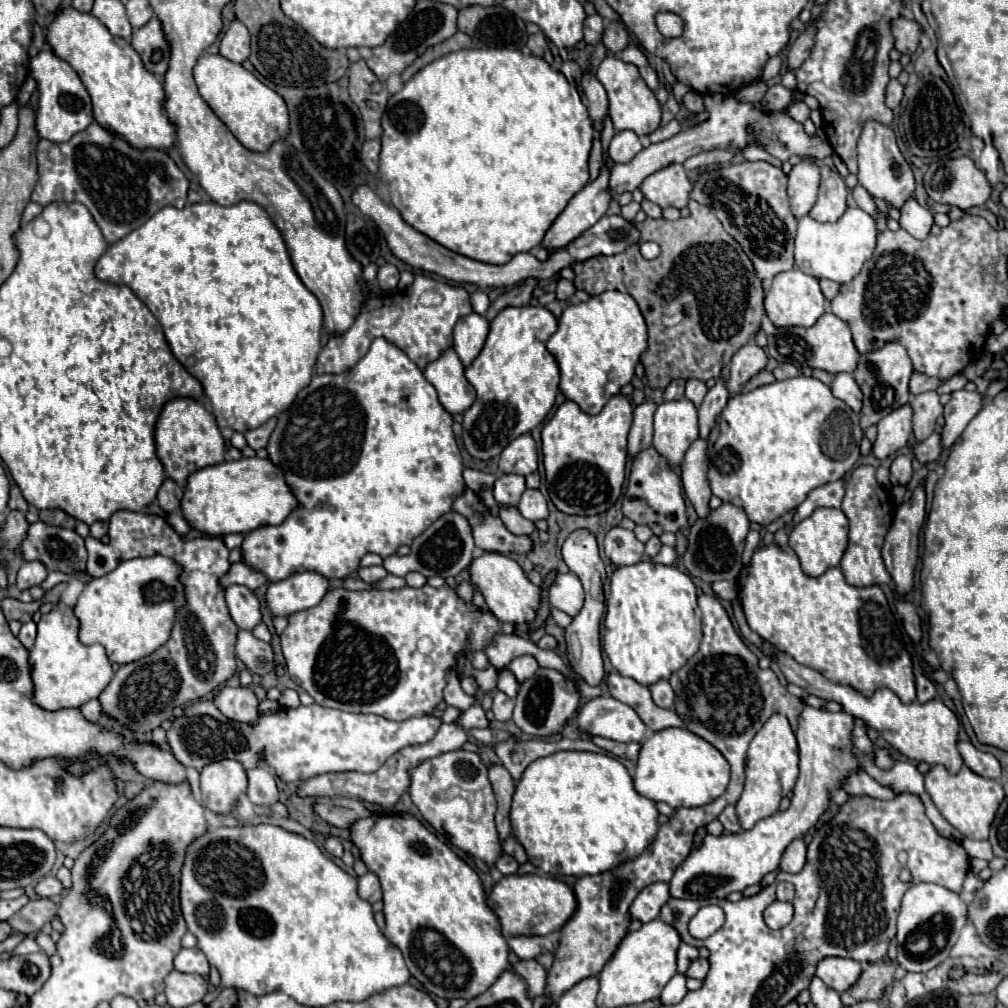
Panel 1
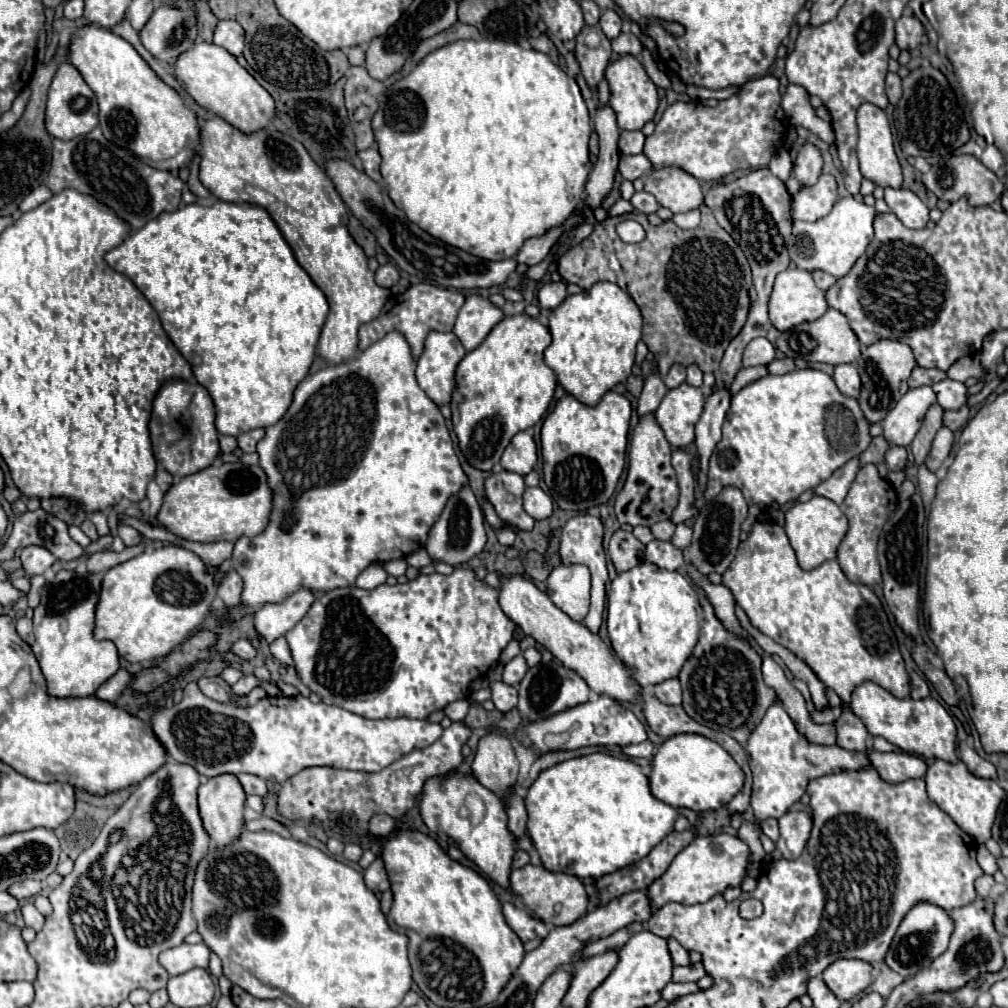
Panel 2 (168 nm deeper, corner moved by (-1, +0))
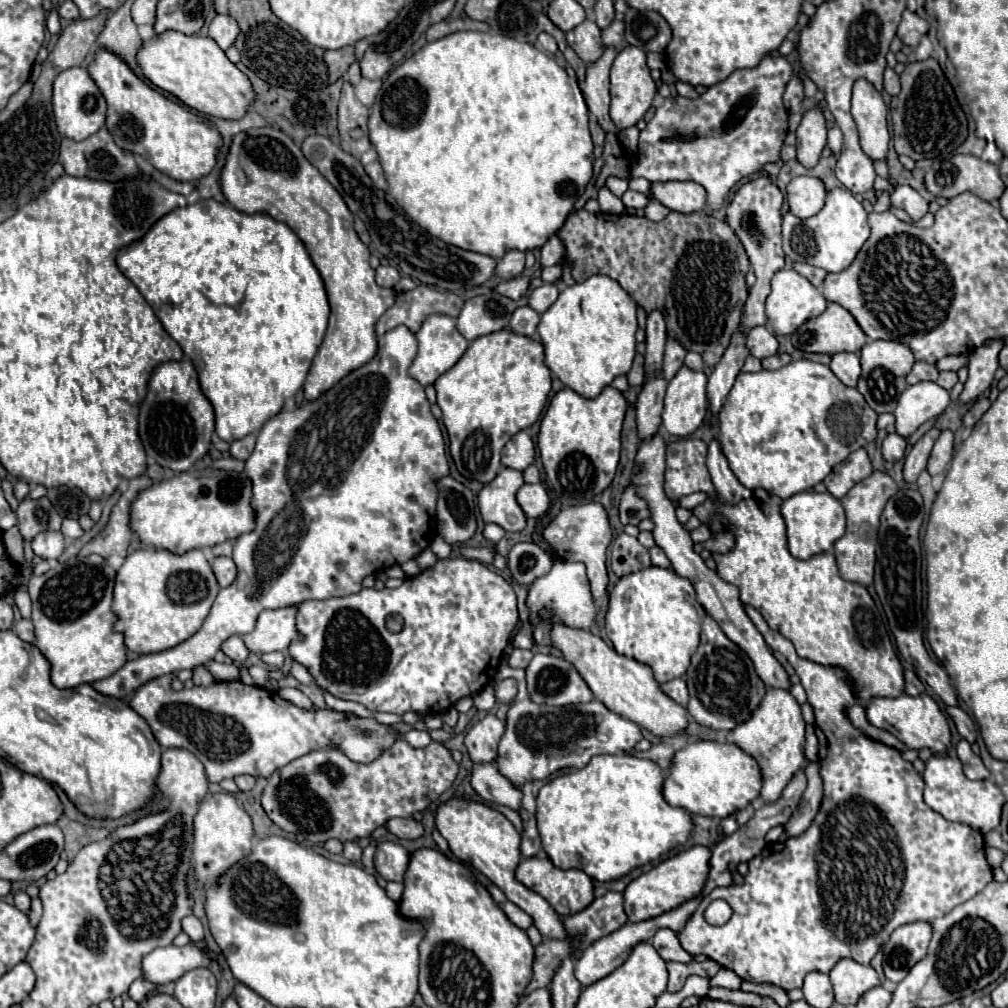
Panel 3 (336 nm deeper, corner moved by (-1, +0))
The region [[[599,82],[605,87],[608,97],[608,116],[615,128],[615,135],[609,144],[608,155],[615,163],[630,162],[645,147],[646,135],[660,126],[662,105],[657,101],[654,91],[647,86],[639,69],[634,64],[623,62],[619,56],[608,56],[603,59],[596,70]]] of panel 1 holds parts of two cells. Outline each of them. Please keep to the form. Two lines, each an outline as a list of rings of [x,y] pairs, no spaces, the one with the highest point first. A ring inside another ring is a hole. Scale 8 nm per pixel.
[[[608,56],[603,59],[596,70],[599,82],[605,87],[608,97],[608,116],[612,120],[614,130],[630,130],[637,136],[646,138],[660,126],[662,105],[657,101],[654,91],[647,86],[639,69],[634,64],[623,62],[619,56]]]
[[[630,130],[616,132],[609,144],[608,155],[615,163],[630,162],[645,147],[645,140]]]

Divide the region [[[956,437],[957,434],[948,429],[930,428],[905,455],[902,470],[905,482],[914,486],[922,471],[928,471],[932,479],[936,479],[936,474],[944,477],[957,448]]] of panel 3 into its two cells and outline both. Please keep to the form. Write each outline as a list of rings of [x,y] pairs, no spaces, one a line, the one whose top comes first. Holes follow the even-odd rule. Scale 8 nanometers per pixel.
[[[930,428],[913,446],[910,452],[905,455],[904,469],[902,470],[903,479],[910,486],[914,486],[922,471],[927,471],[927,463],[931,450],[940,437],[941,430]]]
[[[948,429],[941,431],[940,437],[938,437],[931,450],[927,463],[927,471],[932,479],[936,479],[936,474],[944,477],[945,473],[947,473],[949,463],[951,463],[951,459],[957,448],[957,442],[954,446],[954,438],[956,437],[957,434]]]

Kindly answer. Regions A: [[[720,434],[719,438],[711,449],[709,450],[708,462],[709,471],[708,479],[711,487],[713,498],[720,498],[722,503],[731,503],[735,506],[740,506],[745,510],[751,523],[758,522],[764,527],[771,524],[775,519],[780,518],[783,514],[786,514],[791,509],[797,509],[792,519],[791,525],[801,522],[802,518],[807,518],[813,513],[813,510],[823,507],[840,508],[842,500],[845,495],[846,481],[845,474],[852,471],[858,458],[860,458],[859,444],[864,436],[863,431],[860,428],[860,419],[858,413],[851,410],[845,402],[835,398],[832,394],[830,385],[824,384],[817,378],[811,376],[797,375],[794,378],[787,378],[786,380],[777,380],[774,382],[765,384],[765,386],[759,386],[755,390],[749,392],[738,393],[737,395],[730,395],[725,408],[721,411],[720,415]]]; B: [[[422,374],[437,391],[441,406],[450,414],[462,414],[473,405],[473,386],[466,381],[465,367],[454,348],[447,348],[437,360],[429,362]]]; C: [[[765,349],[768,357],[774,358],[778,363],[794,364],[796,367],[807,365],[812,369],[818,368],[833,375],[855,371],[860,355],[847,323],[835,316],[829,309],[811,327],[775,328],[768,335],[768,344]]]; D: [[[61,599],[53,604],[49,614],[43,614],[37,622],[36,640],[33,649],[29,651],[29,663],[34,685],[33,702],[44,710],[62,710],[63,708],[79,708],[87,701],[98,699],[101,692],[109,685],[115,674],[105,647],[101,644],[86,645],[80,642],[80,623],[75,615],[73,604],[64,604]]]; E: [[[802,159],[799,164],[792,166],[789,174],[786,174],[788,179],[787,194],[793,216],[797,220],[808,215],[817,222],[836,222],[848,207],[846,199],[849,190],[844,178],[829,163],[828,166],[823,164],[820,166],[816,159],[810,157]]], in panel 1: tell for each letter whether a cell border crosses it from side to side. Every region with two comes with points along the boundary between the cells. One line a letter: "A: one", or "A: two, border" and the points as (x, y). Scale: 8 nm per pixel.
A: two, border (844, 479), (839, 478), (834, 481), (828, 481), (823, 485), (815, 487), (796, 508)
B: one
C: one
D: one
E: two, border (820, 166), (817, 195), (808, 211), (808, 215)

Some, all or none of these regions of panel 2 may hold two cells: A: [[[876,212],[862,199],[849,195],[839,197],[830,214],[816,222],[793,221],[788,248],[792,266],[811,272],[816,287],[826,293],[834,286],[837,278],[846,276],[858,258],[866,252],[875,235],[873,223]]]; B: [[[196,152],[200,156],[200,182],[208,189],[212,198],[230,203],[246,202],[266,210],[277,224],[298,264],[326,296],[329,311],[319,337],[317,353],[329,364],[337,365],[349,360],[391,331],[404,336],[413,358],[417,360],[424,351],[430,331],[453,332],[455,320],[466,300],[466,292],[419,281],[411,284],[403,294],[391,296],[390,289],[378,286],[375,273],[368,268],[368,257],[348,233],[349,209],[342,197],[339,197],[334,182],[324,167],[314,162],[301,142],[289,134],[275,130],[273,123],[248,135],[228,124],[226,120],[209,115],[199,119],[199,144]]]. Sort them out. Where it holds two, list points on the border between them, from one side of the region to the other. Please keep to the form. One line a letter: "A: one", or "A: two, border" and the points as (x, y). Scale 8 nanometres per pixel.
A: two, border (812, 272), (814, 269), (821, 269), (830, 273), (836, 279)
B: two, border (390, 295), (379, 313), (358, 327), (357, 352)

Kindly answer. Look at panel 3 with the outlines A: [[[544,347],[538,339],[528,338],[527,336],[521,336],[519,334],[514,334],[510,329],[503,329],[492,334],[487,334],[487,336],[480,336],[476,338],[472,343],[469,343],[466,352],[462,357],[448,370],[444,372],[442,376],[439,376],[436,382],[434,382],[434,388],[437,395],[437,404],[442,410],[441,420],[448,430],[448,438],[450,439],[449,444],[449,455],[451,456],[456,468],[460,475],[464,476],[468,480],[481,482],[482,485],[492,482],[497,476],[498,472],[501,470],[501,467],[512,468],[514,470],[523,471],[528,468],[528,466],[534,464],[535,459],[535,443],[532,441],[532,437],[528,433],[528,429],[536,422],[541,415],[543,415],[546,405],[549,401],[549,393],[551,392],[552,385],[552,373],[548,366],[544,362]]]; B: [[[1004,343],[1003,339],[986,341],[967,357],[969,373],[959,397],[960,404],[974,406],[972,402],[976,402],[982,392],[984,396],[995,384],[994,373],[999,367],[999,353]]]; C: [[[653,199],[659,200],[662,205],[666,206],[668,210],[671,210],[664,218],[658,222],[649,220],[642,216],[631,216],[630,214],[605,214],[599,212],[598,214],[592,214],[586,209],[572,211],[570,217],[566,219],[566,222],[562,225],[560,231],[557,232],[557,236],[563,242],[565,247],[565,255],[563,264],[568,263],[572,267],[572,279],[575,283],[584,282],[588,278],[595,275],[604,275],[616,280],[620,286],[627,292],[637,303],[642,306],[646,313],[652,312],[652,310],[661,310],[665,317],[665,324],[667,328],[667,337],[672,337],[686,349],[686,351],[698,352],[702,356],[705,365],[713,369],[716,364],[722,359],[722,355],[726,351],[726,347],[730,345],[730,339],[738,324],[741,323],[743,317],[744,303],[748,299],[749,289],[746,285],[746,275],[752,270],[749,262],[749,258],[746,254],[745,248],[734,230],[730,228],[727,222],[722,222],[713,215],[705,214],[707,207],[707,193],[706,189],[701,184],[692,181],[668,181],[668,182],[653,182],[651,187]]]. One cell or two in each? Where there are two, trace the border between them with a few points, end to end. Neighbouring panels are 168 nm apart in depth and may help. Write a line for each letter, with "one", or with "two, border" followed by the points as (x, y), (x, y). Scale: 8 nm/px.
A: two, border (527, 430), (521, 429), (518, 431), (501, 448), (500, 463), (502, 465)
B: one
C: two, border (671, 211), (691, 213), (701, 210), (703, 212)

